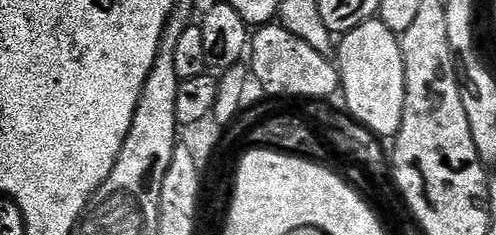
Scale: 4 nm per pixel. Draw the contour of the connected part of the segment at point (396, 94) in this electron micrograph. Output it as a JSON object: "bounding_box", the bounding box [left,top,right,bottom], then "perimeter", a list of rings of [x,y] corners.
{"bounding_box":[338,20,406,139],"perimeter":[[[379,20],[358,24],[358,28],[349,30],[339,39],[338,69],[342,95],[344,94],[343,105],[347,113],[366,128],[373,130],[381,139],[395,139],[402,128],[402,112],[406,104],[406,64],[402,64],[402,48],[398,35]]]}

